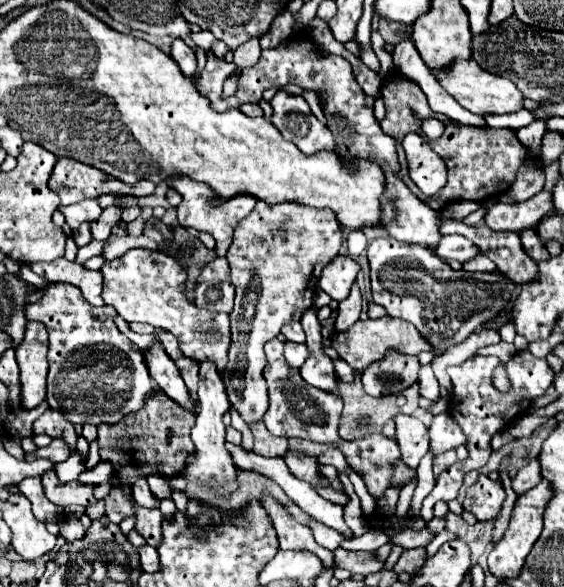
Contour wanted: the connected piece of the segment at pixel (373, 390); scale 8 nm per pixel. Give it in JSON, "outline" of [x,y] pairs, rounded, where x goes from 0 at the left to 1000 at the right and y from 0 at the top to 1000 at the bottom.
{"outline":[[[690,595],[679,612],[658,618],[640,635],[640,649],[647,666],[661,676],[704,673],[739,649],[743,629],[746,618],[736,605],[718,605],[704,595]]]}

